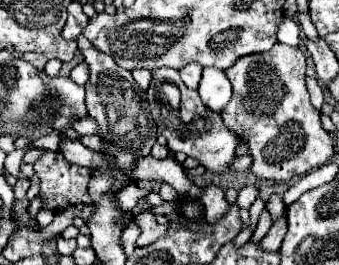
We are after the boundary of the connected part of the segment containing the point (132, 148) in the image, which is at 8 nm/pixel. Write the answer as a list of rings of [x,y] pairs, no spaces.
[[[83,35],[77,39],[77,45],[91,71],[89,81],[85,83],[87,109],[89,115],[99,123],[99,137],[105,141],[103,153],[111,155],[117,167],[129,167],[135,157],[149,155],[153,143],[157,141],[157,127],[149,111],[147,93],[135,83],[127,69],[119,67],[109,55],[99,53]]]

